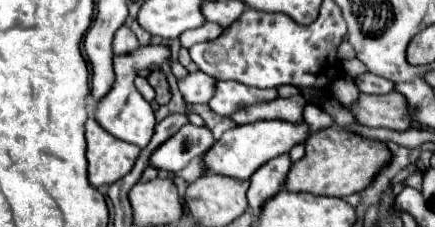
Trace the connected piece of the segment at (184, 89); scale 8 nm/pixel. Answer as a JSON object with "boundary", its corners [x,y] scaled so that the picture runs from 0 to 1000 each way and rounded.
{"boundary":[[[434,317],[425,344],[407,352],[411,405],[425,449],[476,449],[494,388],[494,344],[467,326],[467,317]]]}

